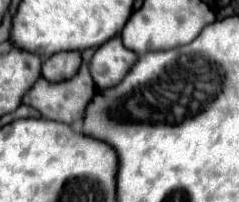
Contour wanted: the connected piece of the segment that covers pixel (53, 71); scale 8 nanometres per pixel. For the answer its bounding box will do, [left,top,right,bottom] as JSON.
[41,51,81,81]

